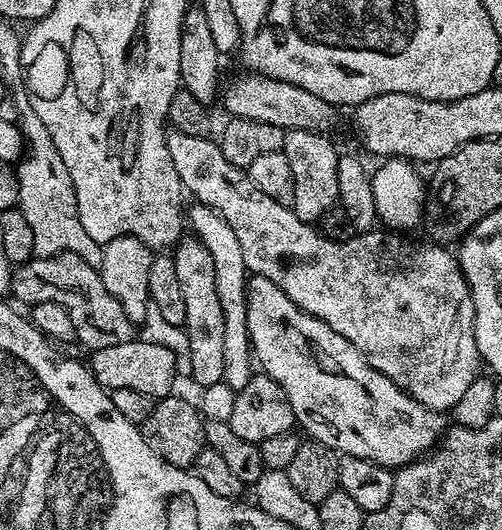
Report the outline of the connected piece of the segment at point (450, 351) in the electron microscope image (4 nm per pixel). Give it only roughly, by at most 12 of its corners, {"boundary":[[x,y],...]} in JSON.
{"boundary":[[169,130],[182,189],[252,275],[415,402],[483,361],[460,259],[393,230],[329,240]]}

